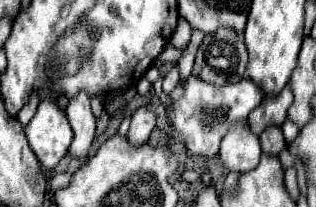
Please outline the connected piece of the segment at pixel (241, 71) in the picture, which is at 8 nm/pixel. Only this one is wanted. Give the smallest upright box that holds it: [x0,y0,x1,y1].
[192,30,246,84]

